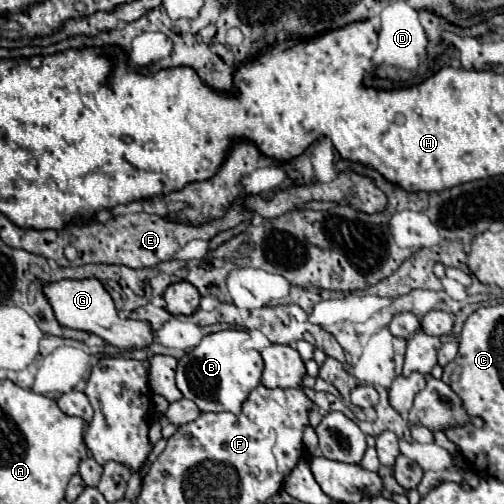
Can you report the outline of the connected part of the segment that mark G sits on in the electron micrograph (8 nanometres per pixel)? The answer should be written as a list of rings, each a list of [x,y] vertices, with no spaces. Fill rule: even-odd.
[[[84,278],[84,280],[60,280],[44,286],[44,296],[48,298],[56,320],[72,330],[84,330],[90,334],[100,336],[104,342],[118,346],[118,348],[144,348],[152,342],[152,332],[146,322],[136,320],[122,320],[114,306],[112,296],[102,286],[98,278]]]

